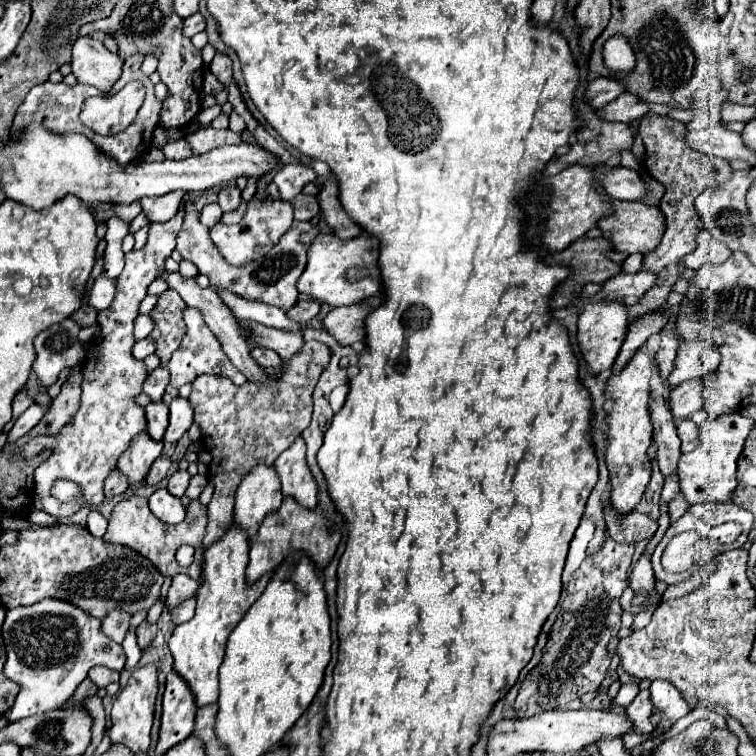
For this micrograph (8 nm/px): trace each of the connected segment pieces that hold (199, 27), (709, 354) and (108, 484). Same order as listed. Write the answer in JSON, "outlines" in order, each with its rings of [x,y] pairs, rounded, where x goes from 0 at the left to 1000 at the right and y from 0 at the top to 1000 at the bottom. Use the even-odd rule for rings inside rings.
{"outlines":[[[[258,17],[258,20],[253,20],[253,22],[245,25],[245,33],[242,33],[245,49],[253,52],[258,44],[263,44],[263,41],[269,41],[269,38],[271,38],[271,25],[269,25],[266,17]]],[[[914,451],[914,454],[901,454],[896,462],[893,472],[893,485],[888,496],[882,499],[885,512],[896,512],[903,504],[935,496],[948,488],[954,478],[954,470],[948,462],[943,462],[933,451]]],[[[155,620],[147,623],[147,628],[139,634],[139,655],[142,657],[155,657],[155,655],[163,655],[171,644],[171,639],[165,636],[168,631],[163,631]]]]}

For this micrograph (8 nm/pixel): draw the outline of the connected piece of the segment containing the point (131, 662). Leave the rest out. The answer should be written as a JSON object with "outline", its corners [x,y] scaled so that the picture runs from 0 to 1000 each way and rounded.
{"outline":[[[171,835],[168,843],[165,843],[165,848],[163,848],[160,853],[163,853],[165,864],[168,864],[168,880],[165,880],[165,885],[176,885],[176,882],[184,877],[184,872],[187,872],[187,858],[184,858],[184,853],[181,853],[179,837]]]}

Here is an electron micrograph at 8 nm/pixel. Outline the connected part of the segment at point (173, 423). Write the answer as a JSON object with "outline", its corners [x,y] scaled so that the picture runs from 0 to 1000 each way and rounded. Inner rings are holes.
{"outline":[[[234,525],[229,528],[229,533],[224,536],[224,565],[218,570],[216,586],[231,586],[242,578],[245,570],[250,570],[253,560],[255,560],[255,538],[250,536],[247,528]]]}

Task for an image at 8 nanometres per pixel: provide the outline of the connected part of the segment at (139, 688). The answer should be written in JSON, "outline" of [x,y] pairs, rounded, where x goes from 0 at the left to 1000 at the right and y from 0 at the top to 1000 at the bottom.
{"outline":[[[197,877],[197,880],[176,885],[168,906],[155,917],[149,938],[147,938],[147,954],[149,954],[144,964],[147,983],[163,983],[176,996],[194,996],[200,983],[197,970],[202,962],[205,922],[208,922],[208,880]]]}

